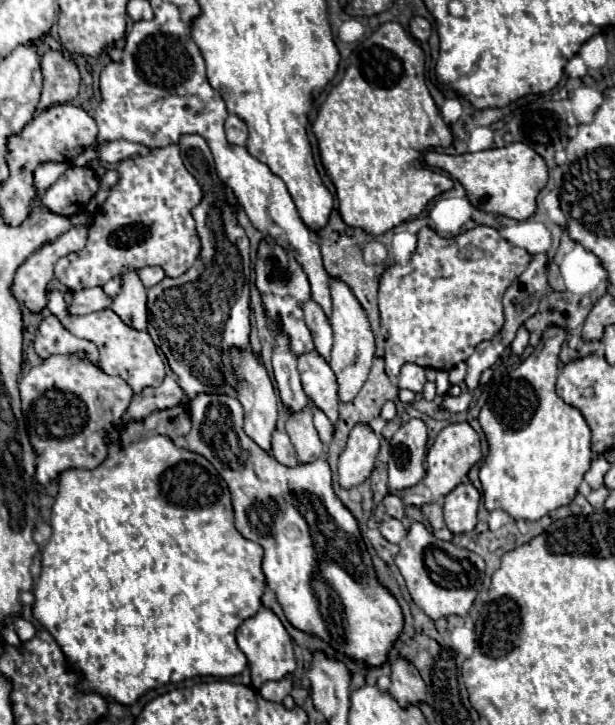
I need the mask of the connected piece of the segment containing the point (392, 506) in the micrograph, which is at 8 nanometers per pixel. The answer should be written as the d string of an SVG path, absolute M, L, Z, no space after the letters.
M389 494L389 496L385 496L383 502L385 502L385 508L387 508L389 516L393 516L397 520L405 518L405 504L403 504L401 498L397 498L395 494Z

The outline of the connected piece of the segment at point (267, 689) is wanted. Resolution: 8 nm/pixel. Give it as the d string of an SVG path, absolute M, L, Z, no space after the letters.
M291 676L279 680L279 682L265 682L259 690L259 694L265 698L265 700L271 700L271 702L283 702L283 698L291 692Z

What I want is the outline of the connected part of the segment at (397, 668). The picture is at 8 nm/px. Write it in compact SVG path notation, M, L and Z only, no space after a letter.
M397 660L393 664L391 696L403 708L407 708L409 704L421 704L427 698L427 686L425 686L421 674L417 672L415 666L411 666L405 660Z

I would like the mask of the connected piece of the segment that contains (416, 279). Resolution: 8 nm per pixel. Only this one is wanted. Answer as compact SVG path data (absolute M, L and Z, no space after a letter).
M429 226L417 234L417 250L407 264L391 264L379 282L379 314L387 328L385 346L385 372L389 378L397 378L403 364L411 362L423 368L451 370L459 362L465 362L477 344L491 340L503 328L503 294L511 282L523 274L531 262L531 254L523 248L507 244L499 230L493 226L477 226L455 238L441 238Z

